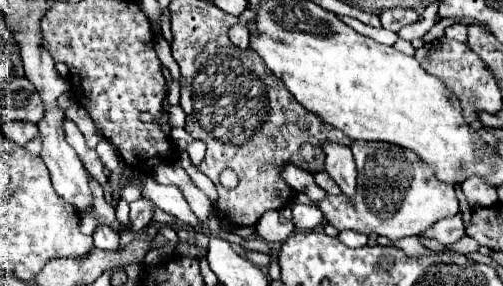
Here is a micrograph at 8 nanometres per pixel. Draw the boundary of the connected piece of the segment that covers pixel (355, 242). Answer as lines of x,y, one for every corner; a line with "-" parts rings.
351,230
339,232
337,238
339,238
345,246
349,246
349,248
361,248
361,246
367,244
367,236
363,236
363,234
355,234
355,232
351,232

